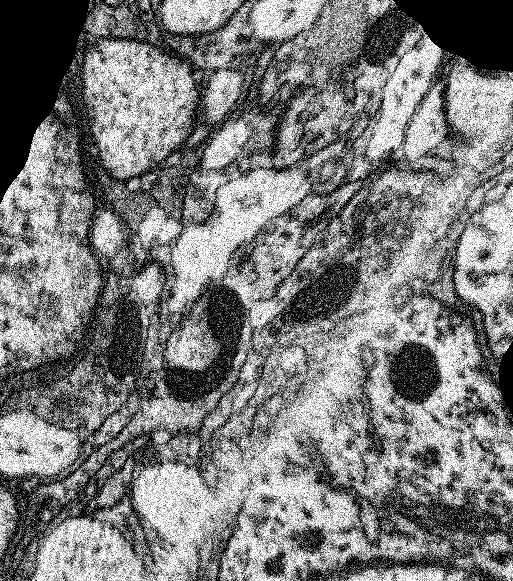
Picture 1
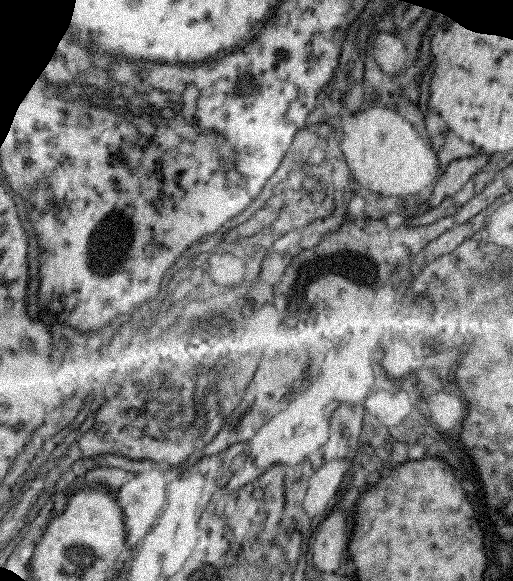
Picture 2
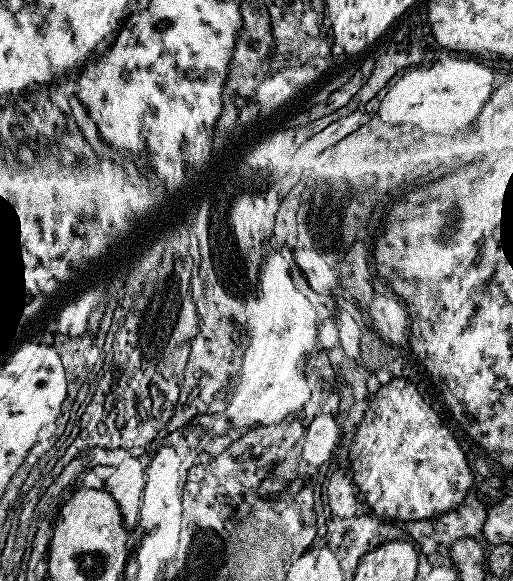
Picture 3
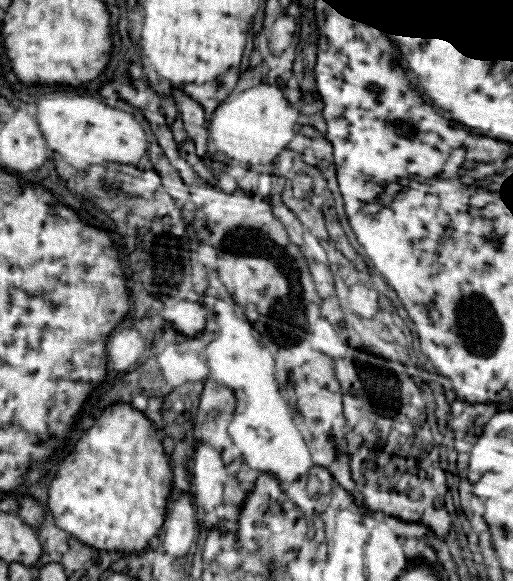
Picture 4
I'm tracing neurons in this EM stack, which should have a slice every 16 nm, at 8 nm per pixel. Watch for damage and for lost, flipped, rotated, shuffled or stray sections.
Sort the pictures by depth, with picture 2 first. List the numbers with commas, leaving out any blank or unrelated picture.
2, 4, 1, 3

